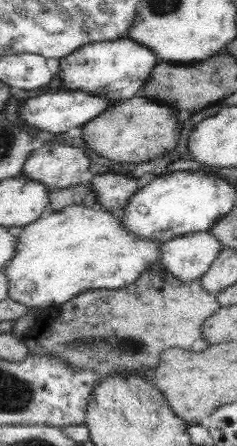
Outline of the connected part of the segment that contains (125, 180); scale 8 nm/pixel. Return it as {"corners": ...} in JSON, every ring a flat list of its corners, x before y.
{"corners":[[121,174,89,175,86,180,89,187,97,193,98,208,120,217,125,214,125,206,137,190,137,179,133,180]]}

